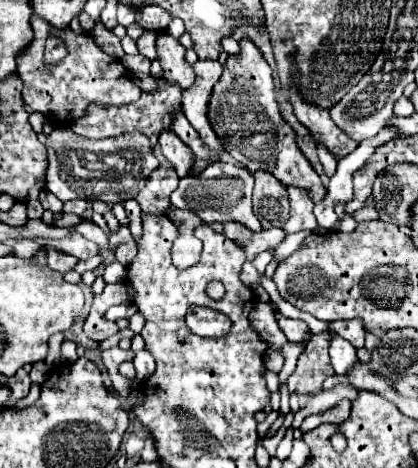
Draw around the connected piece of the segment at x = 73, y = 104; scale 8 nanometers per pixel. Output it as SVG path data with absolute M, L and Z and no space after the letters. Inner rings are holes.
M31 17L31 25L35 31L35 39L25 53L17 59L19 65L19 79L23 81L23 103L31 107L31 111L37 111L45 115L49 121L75 121L77 117L85 115L85 107L89 105L125 105L131 101L137 101L141 95L139 87L129 77L123 63L111 55L107 55L89 33L77 35L71 29L53 29L51 25L45 25L45 21L37 21L37 17ZM47 37L59 37L67 45L67 55L57 63L47 67L43 59L45 41Z

